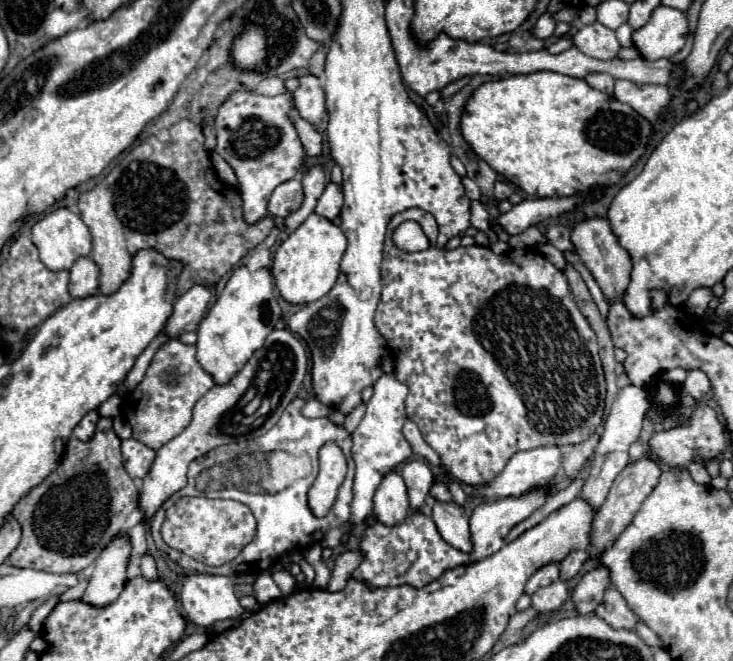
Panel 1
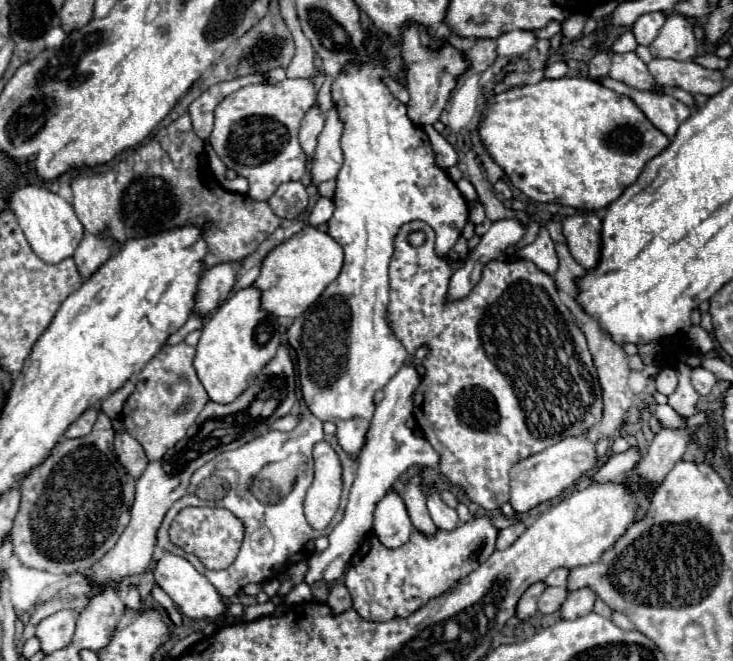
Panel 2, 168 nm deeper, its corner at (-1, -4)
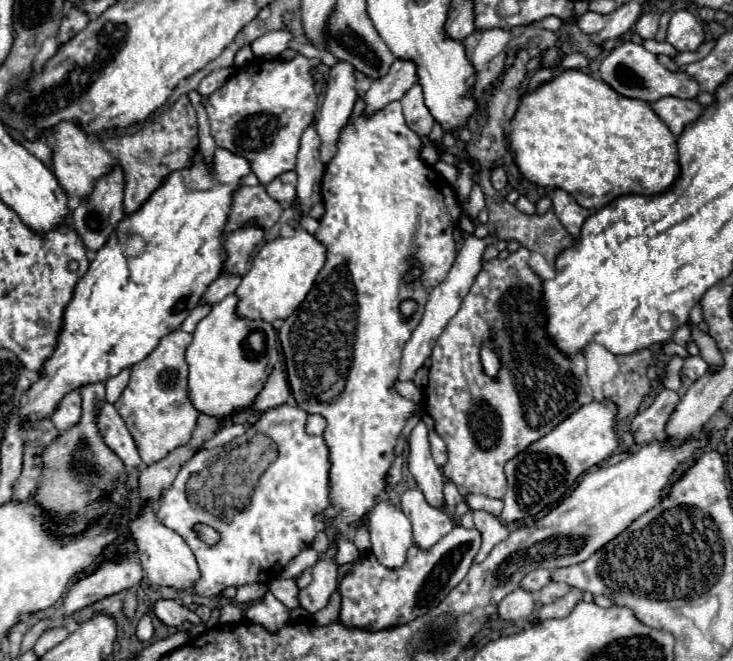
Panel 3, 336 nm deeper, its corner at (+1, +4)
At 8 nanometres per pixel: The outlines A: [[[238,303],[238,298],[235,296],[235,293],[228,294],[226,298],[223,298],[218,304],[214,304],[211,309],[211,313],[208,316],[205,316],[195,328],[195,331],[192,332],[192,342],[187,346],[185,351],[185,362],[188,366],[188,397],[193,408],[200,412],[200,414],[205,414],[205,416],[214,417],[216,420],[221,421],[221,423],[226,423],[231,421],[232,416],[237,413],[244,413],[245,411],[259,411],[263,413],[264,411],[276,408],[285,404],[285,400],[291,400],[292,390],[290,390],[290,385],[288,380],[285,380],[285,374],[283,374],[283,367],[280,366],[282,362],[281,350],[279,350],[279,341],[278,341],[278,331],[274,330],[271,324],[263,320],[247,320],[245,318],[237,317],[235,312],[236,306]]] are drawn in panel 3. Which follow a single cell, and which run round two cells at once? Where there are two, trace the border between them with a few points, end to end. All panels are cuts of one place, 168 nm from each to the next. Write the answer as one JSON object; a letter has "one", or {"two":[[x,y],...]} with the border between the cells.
{"A":{"two":[[279,366],[267,376],[262,389],[252,402],[251,409]]}}

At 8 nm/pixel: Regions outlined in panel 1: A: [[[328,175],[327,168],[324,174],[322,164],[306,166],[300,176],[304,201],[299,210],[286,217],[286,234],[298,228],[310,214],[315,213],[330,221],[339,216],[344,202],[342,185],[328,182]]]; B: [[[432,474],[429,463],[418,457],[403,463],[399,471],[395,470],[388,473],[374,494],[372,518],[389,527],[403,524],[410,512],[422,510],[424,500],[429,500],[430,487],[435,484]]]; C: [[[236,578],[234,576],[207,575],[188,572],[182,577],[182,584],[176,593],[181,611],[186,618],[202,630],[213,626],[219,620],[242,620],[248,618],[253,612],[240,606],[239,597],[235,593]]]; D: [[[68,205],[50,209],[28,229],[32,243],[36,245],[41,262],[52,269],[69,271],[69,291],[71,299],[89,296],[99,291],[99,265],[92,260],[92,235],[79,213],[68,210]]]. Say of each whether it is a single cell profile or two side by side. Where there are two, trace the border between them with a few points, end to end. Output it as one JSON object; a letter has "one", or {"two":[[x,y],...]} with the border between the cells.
{"A":{"two":[[328,182],[317,198],[313,208],[314,212]]},"B":{"two":[[399,470],[405,484],[408,504],[412,510]]},"C":"one","D":{"two":[[89,255],[79,256],[73,262],[69,271]]}}

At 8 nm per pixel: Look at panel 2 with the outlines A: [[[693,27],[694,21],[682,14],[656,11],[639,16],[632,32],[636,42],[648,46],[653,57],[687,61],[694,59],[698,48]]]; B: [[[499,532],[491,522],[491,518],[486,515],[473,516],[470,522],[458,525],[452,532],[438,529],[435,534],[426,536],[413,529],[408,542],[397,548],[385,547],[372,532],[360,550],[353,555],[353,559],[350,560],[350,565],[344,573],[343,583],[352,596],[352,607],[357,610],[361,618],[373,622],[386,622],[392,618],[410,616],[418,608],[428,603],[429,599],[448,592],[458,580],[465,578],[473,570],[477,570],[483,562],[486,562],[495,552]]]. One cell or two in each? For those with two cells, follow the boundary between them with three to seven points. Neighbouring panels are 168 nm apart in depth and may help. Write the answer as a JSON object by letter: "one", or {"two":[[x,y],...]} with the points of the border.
{"A":{"two":[[665,14],[659,30],[648,46]]},"B":"one"}

